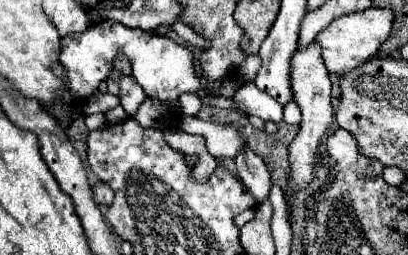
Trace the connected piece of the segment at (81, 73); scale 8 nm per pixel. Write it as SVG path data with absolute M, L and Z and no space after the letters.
M102 20L82 34L64 36L60 44L60 66L66 70L66 90L72 96L72 104L82 104L92 96L92 92L98 90L98 84L110 76L112 60L118 54L124 54L130 60L132 78L142 86L146 96L154 100L176 100L186 92L192 92L200 98L208 94L194 72L192 52L182 44L176 44L172 38L158 36L156 32L128 28L114 20Z

